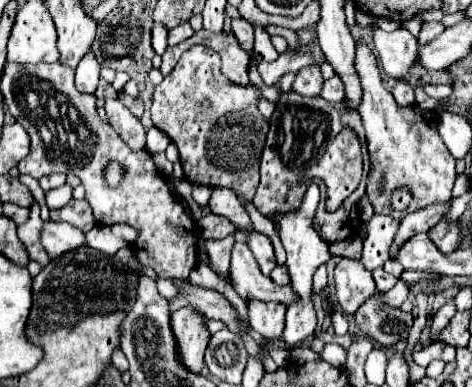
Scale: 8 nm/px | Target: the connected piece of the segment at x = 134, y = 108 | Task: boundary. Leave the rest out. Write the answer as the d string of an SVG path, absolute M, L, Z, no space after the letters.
M120 93L118 97L124 101L124 105L130 109L130 113L132 113L134 117L142 117L142 113L144 113L144 103L142 103L142 99L132 99L132 97L124 95L124 93Z

